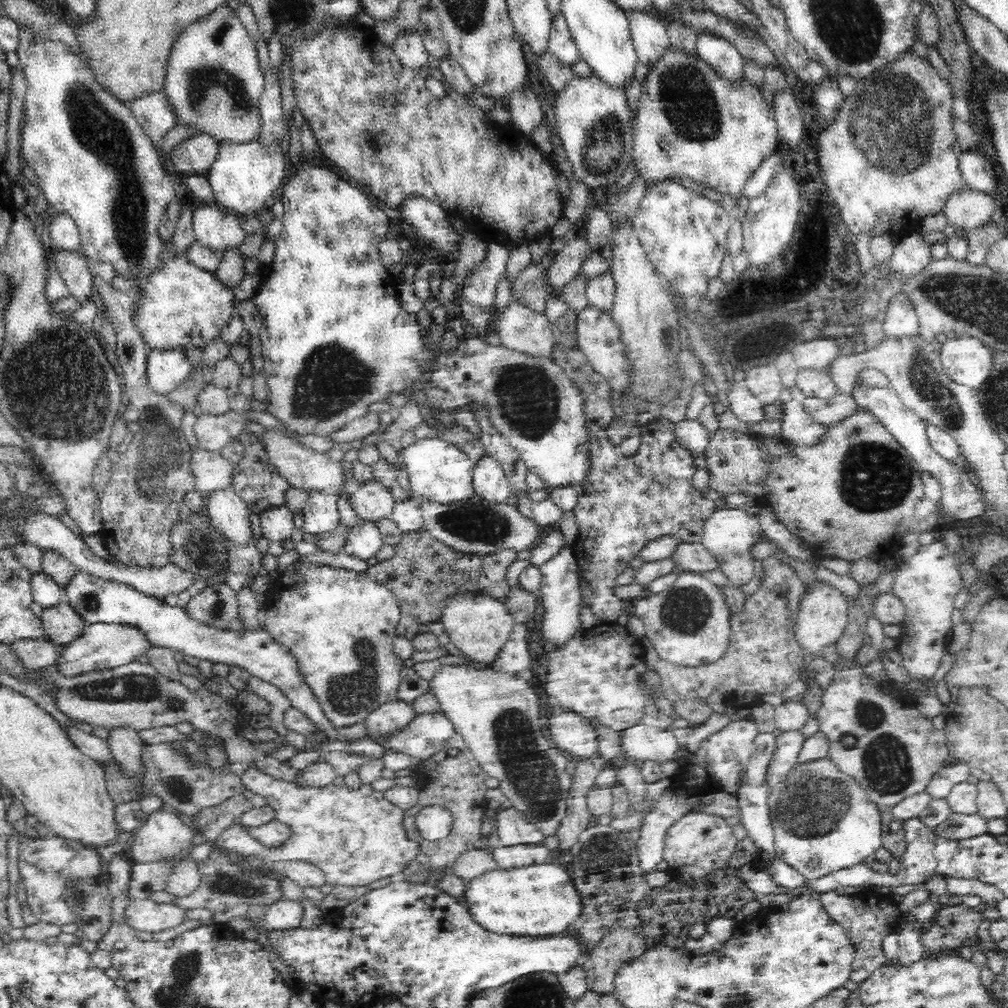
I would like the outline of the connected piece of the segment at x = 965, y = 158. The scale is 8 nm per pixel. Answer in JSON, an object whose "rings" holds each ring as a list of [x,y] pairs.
{"rings":[[[975,148],[961,150],[959,171],[966,188],[989,193],[998,186],[992,163]]]}

